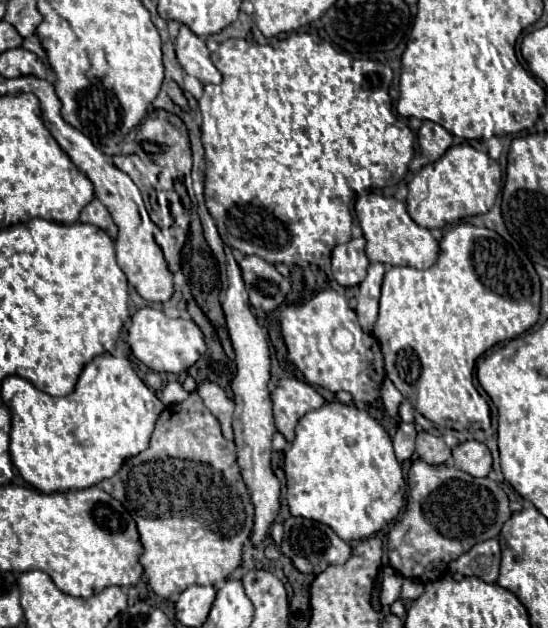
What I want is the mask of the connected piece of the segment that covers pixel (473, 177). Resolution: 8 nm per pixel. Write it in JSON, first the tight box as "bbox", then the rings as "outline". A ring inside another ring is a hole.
{"bbox":[407,143,503,229],"outline":[[[469,143],[453,145],[447,153],[425,165],[411,181],[407,195],[407,209],[413,221],[425,229],[445,229],[465,217],[487,213],[500,191],[503,171],[487,153],[473,149]]]}

